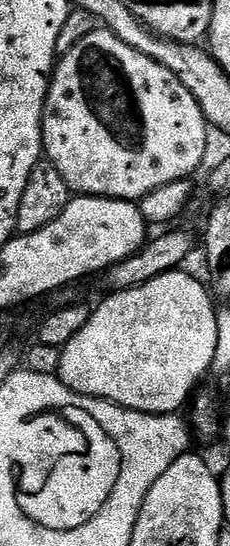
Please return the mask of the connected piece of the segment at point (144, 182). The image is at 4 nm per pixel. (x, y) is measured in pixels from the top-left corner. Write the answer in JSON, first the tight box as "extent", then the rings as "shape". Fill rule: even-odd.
{"extent":[42,28,211,200],"shape":[[[105,28],[97,29],[91,34],[84,35],[67,54],[65,51],[57,59],[54,74],[50,77],[46,107],[42,110],[42,149],[45,157],[60,172],[60,176],[64,176],[75,195],[141,200],[148,192],[164,184],[172,184],[172,180],[194,176],[198,165],[206,158],[206,141],[209,140],[211,131],[196,96],[192,96],[192,92],[188,92],[188,88],[184,88],[184,84],[176,80],[176,76],[172,76],[168,68],[164,68],[164,64],[156,64],[156,60],[136,52],[136,48],[128,48],[128,44],[124,44],[124,40],[117,38],[112,31]]]}

